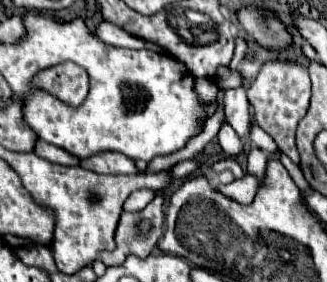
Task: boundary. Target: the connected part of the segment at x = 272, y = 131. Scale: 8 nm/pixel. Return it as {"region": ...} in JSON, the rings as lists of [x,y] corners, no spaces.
{"region":[[[267,60],[257,78],[247,90],[249,104],[253,108],[253,118],[259,128],[263,128],[279,146],[281,154],[289,156],[299,164],[299,152],[295,146],[295,128],[297,122],[305,116],[307,104],[311,98],[311,82],[307,76],[307,66],[297,60]]]}

